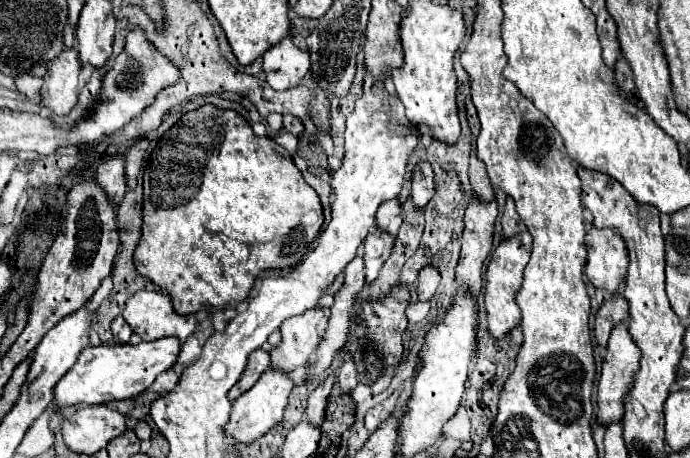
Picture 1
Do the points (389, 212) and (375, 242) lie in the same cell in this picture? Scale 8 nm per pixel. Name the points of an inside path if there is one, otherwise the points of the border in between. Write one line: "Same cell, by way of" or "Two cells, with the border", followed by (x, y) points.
Two cells, with the border (375, 228), (378, 228), (380, 231), (383, 231), (383, 234), (388, 234), (394, 236), (395, 238)

